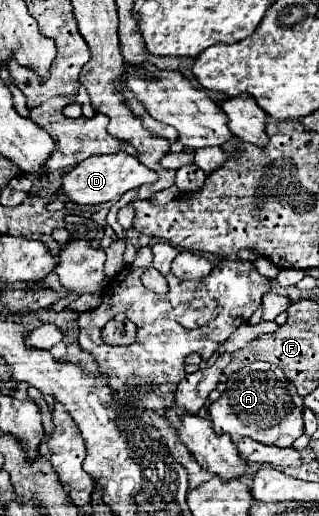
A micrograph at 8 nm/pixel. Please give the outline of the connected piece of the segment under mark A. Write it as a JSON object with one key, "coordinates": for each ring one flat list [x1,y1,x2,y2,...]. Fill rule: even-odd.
{"coordinates":[[259,361,253,367,243,367,233,375,225,393,221,393,221,397,211,403,209,419,213,421,213,429,217,433,227,433,233,441,251,437,263,445,291,447,293,441,303,435,303,399,297,395,293,383,287,383,279,367],[255,367,265,367,265,371]]}

